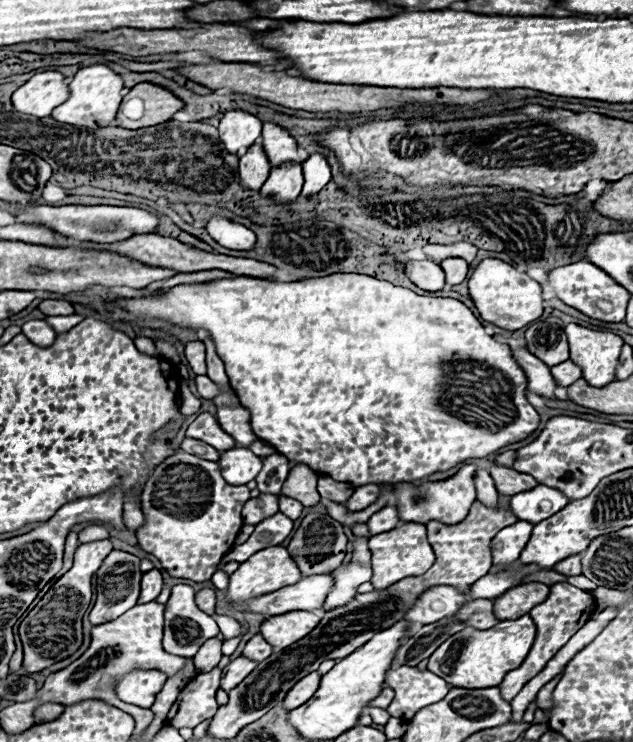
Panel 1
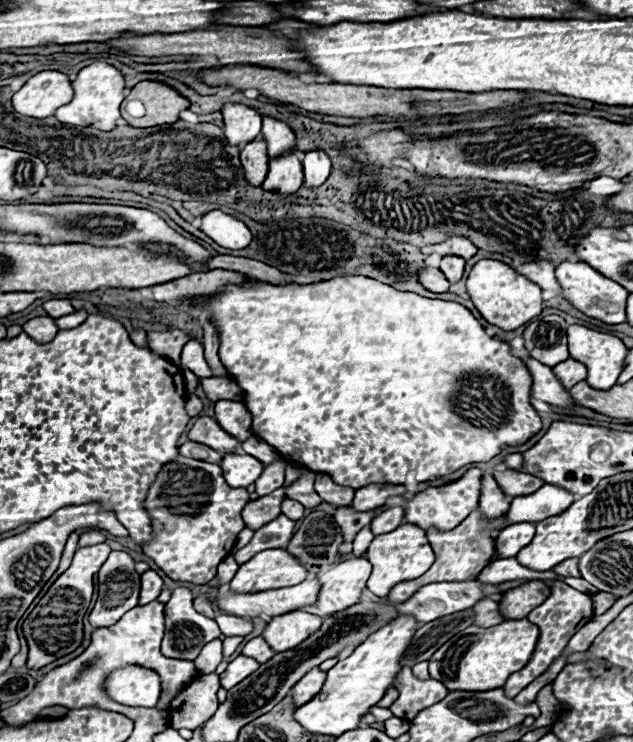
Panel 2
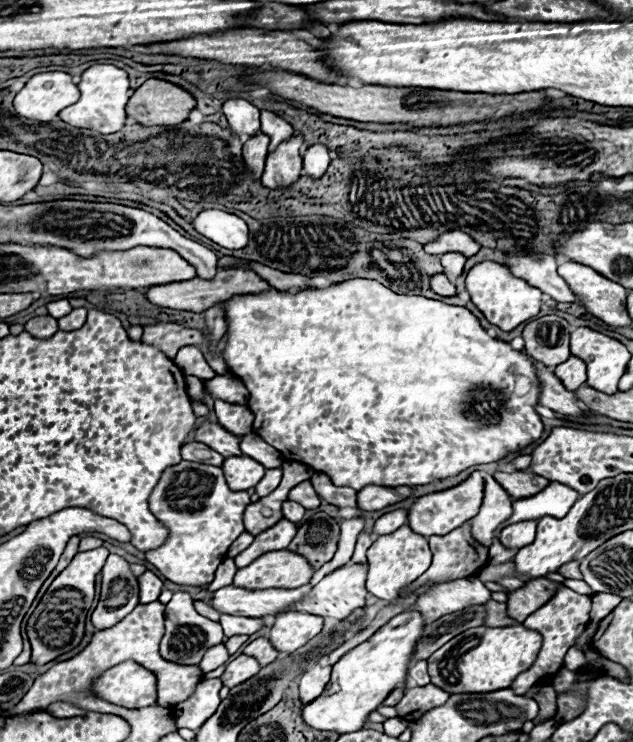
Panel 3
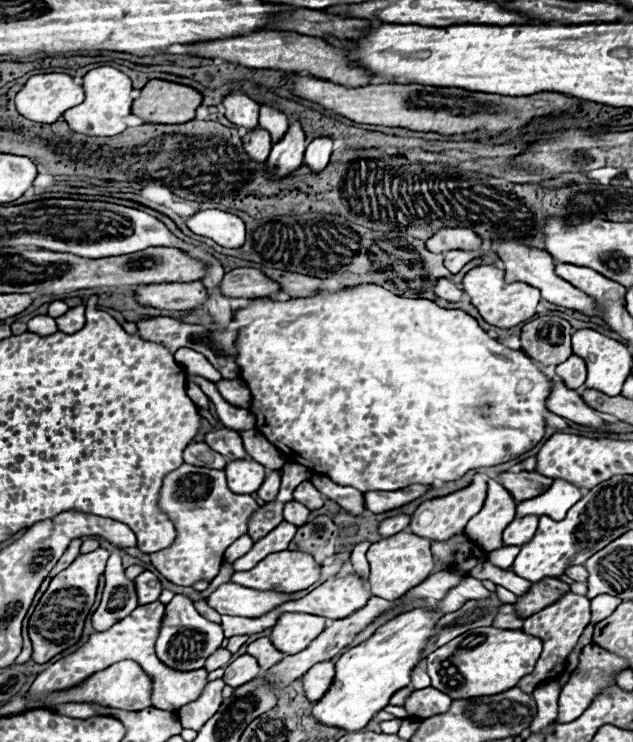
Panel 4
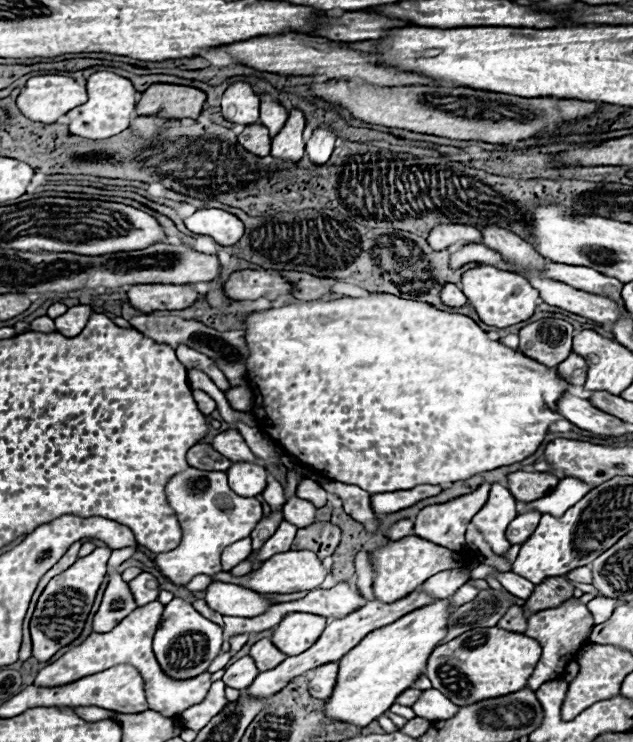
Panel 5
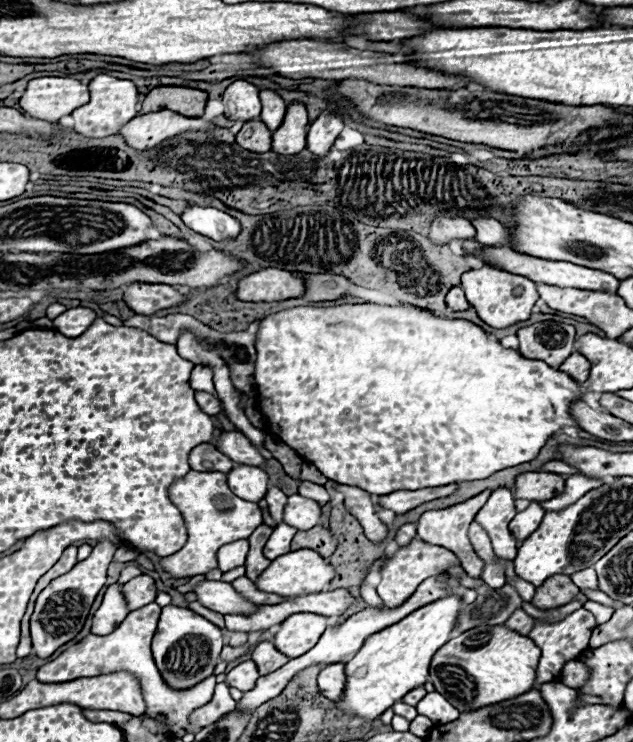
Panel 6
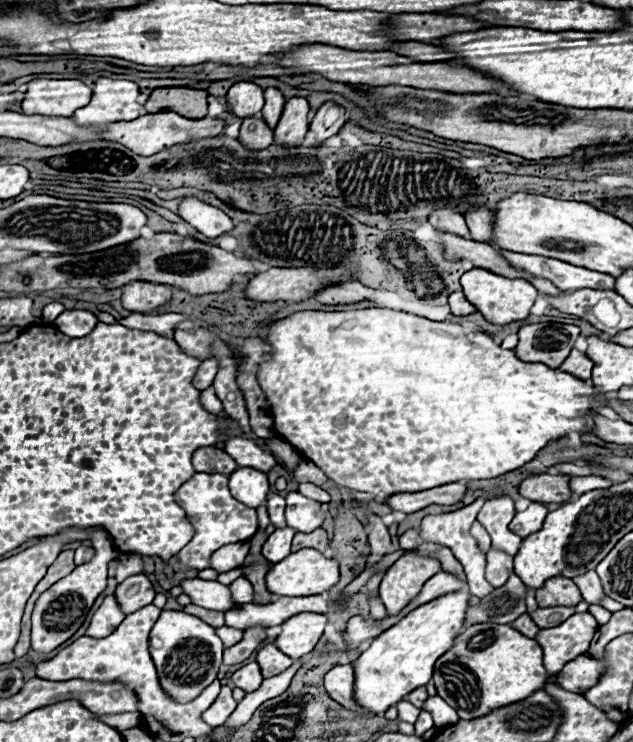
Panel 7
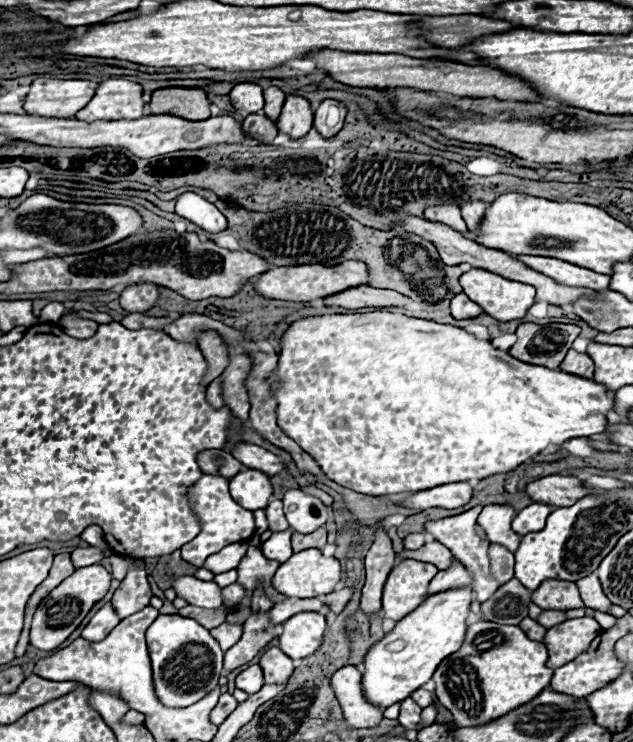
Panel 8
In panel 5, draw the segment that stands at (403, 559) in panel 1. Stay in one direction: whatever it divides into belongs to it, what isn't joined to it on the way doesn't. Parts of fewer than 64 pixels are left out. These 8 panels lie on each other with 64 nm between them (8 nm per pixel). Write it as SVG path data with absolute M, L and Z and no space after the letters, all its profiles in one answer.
M404 536L400 540L390 540L388 544L372 550L372 564L374 564L374 596L378 600L386 600L386 602L394 602L400 600L404 596L408 596L410 592L414 592L422 582L426 582L430 576L442 572L442 570L452 570L452 568L460 568L460 554L448 550L448 548L440 548L438 544L432 544L424 538L418 536Z

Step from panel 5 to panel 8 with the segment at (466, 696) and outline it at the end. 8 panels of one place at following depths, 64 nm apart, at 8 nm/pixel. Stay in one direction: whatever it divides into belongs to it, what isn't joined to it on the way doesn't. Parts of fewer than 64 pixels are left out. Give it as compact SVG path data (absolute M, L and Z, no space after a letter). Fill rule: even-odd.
M476 622L468 626L460 650L446 656L436 668L432 676L436 682L436 698L454 714L456 726L486 724L518 704L526 704L550 686L554 672L546 666L546 658L544 644L532 642L518 626ZM488 642L498 646L488 650Z

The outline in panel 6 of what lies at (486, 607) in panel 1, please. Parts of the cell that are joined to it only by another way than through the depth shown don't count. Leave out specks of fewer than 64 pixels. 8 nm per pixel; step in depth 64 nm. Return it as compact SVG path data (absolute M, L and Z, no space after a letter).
M518 608L506 622L504 622L504 626L506 628L510 628L510 630L516 630L518 634L528 634L530 630L532 630L532 616L528 616L522 608Z

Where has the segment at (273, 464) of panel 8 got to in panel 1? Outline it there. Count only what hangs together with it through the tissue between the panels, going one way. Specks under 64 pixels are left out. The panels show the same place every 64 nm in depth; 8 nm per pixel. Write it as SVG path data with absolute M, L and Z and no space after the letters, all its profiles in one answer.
M202 412L186 430L186 436L188 438L196 438L196 440L202 440L210 446L214 446L216 450L230 450L236 446L236 442L232 440L232 436L228 436L220 424L216 422L216 418L208 412Z

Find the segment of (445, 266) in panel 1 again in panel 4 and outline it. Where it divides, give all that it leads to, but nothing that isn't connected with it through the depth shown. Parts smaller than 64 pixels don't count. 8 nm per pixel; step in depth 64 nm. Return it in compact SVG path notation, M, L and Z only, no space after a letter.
M450 250L450 252L444 254L444 266L446 266L452 274L456 274L456 272L460 272L460 268L462 268L466 262L470 262L472 258L478 258L478 256L480 256L480 252Z

